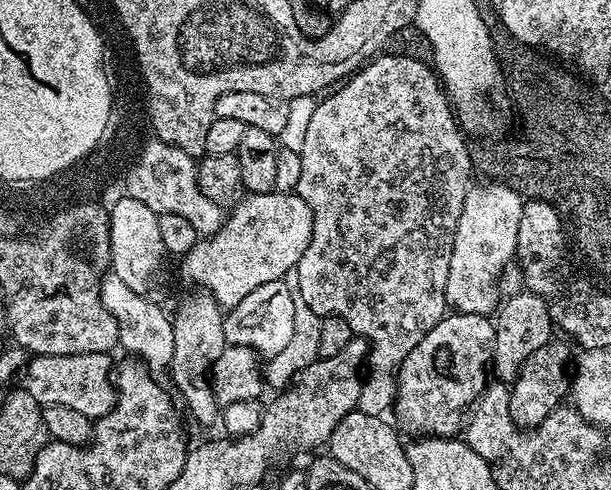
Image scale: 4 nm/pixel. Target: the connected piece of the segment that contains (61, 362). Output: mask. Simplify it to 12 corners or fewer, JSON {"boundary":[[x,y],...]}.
{"boundary":[[111,353],[32,356],[21,387],[92,419],[115,406]]}

